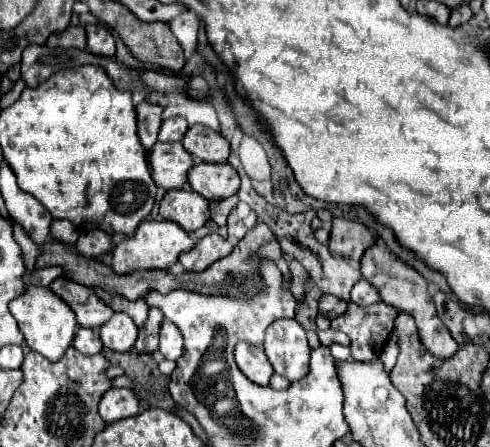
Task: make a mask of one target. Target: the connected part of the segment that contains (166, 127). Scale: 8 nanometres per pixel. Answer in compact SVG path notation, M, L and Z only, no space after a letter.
M167 118L163 120L159 130L159 142L179 142L183 140L187 128L189 124L185 122L185 118Z

